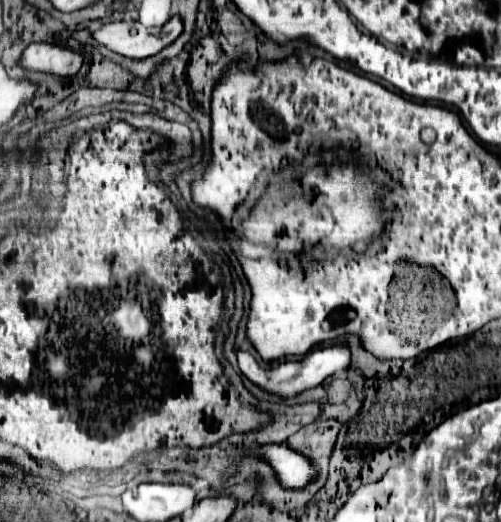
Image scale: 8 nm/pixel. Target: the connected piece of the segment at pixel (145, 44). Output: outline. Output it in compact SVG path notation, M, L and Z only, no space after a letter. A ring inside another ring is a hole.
M173 16L161 28L145 28L141 22L109 22L91 32L93 40L115 54L131 60L145 60L167 48L183 30L181 18Z

